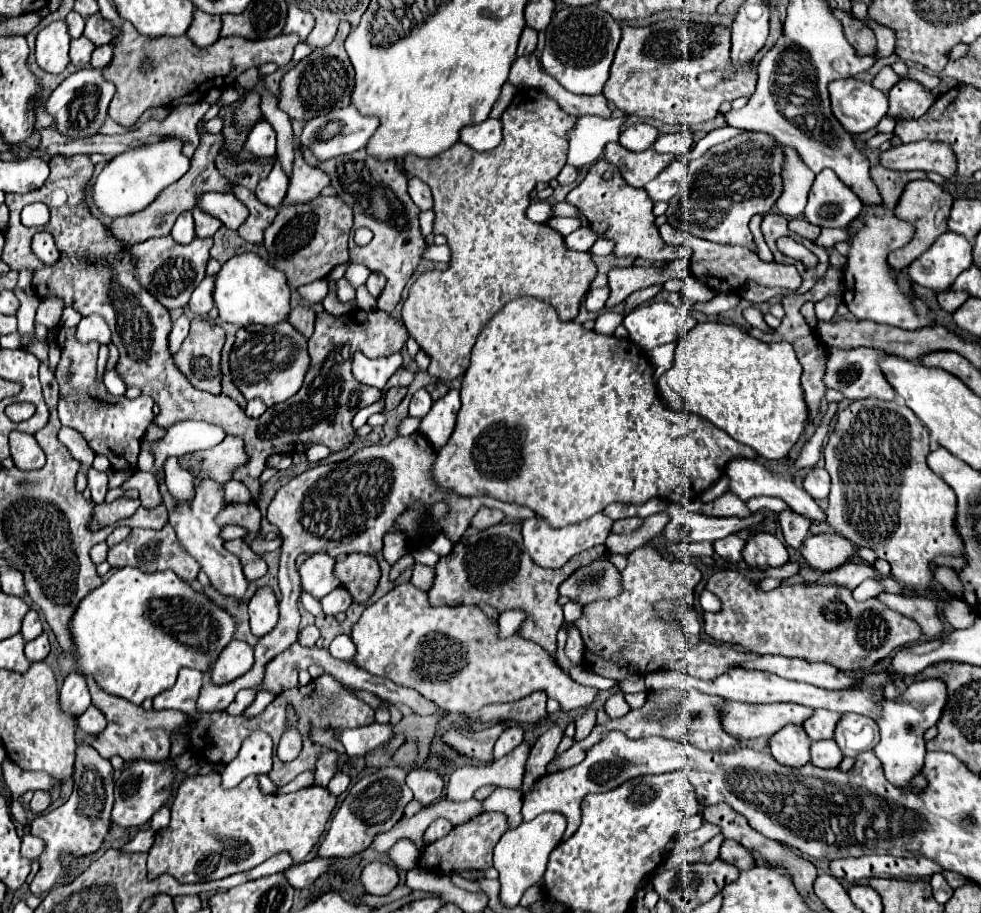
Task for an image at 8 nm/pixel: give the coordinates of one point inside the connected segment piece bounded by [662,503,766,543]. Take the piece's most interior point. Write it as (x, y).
(684, 525)

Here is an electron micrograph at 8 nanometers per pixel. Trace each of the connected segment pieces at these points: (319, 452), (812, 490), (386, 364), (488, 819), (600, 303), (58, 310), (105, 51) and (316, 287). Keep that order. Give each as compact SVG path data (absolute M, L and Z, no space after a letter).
M314 445L314 447L310 447L306 451L306 455L308 455L310 463L318 463L318 461L322 461L322 459L326 459L330 455L330 449L324 447L324 445Z
M810 469L804 479L804 489L814 499L826 499L830 491L830 475L826 469Z
M392 353L378 359L368 359L364 355L354 357L352 373L360 379L364 385L372 385L376 389L384 389L386 381L402 367L402 353Z
M482 813L480 817L454 827L446 837L428 845L420 855L420 867L426 871L434 871L438 875L448 875L452 871L476 871L492 867L492 849L498 839L506 831L506 815L504 813Z
M602 287L602 289L590 289L586 299L584 299L584 305L588 311L602 311L604 305L606 305L606 299L608 299L608 287Z
M48 297L42 299L38 305L38 313L36 313L36 323L42 323L44 327L56 327L60 317L62 317L62 309L64 309L64 301L60 297Z
M104 45L104 47L96 47L94 49L94 53L92 53L92 59L90 59L90 65L94 67L94 69L102 69L102 67L106 67L110 61L112 61L112 47L110 45Z
M320 279L320 281L314 281L310 285L304 285L298 289L300 295L308 301L308 303L320 303L326 293L328 293L328 281L326 279Z

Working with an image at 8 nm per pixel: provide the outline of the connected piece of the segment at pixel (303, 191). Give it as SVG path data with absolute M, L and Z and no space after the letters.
M296 145L296 161L294 161L294 171L292 171L292 181L290 181L284 203L288 203L288 205L306 203L306 201L318 197L320 191L328 185L330 185L330 175L318 167L308 165L302 159L300 149Z

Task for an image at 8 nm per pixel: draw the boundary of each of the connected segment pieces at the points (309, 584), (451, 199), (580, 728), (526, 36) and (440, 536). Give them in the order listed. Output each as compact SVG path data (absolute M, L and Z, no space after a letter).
M316 553L310 559L306 559L300 565L302 589L308 591L314 599L320 599L334 591L340 585L340 581L334 577L334 565L336 559L328 553Z
M520 89L512 99L510 107L502 115L502 143L486 153L478 153L464 145L454 143L448 151L422 159L416 155L404 157L404 171L412 177L422 179L430 185L434 195L434 235L444 235L452 251L452 259L446 271L426 271L410 287L410 295L404 301L402 321L410 333L430 357L428 373L440 381L452 381L464 375L470 365L470 351L476 343L478 333L498 313L512 297L538 297L558 311L562 321L572 321L578 315L580 301L584 299L590 283L594 281L598 269L590 253L572 251L566 247L564 237L546 225L538 225L526 217L530 205L530 191L538 181L552 181L558 177L560 169L566 165L568 153L568 131L574 127L576 119L570 117L560 105L540 89Z
M588 709L582 717L578 717L574 721L576 725L576 735L574 735L574 741L580 741L580 739L586 739L590 735L590 731L594 729L596 725L596 711L594 709Z
M526 27L526 29L522 31L520 43L518 43L518 57L532 55L532 53L534 53L534 49L536 49L536 41L538 41L536 31L534 31L534 29L530 29L530 27Z
M436 533L436 537L429 544L429 548L435 553L441 554L441 557L448 555L452 551L452 547L452 542L444 533Z

